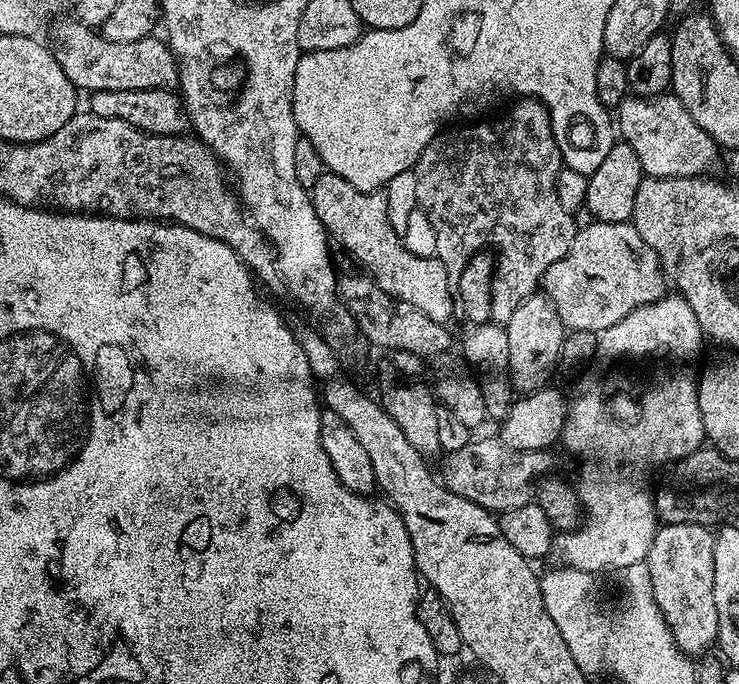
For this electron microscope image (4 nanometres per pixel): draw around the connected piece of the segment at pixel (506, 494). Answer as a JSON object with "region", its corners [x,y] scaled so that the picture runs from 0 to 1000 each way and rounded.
{"region":[[[644,640],[637,649],[625,652],[625,658],[614,658],[599,668],[598,706],[614,722],[659,743],[667,751],[689,749],[721,730],[728,703],[748,689],[747,664],[742,658],[697,661],[675,640]]]}

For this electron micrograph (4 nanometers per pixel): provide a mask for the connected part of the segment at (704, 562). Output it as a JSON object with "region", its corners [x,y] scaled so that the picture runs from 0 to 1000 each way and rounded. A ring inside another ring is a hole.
{"region":[[[917,763],[916,766],[894,765],[885,781],[885,792],[877,806],[876,826],[880,839],[880,857],[882,858],[882,873],[896,898],[901,904],[901,915],[907,915],[907,927],[912,927],[912,939],[926,952],[932,962],[946,962],[959,952],[958,946],[969,942],[969,928],[972,927],[972,890],[966,887],[966,792],[969,785],[965,773],[957,772],[953,763]]]}

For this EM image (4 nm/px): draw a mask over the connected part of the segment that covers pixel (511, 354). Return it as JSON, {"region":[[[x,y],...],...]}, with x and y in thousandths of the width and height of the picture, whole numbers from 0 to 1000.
{"region":[[[724,430],[712,436],[685,472],[685,482],[687,482],[687,491],[685,490],[685,544],[691,554],[694,569],[704,576],[727,573],[746,557],[742,554],[747,550],[747,537],[751,539],[756,534],[760,500],[766,490],[760,465],[755,465],[755,453],[750,453],[750,442],[744,442],[735,430]]]}

